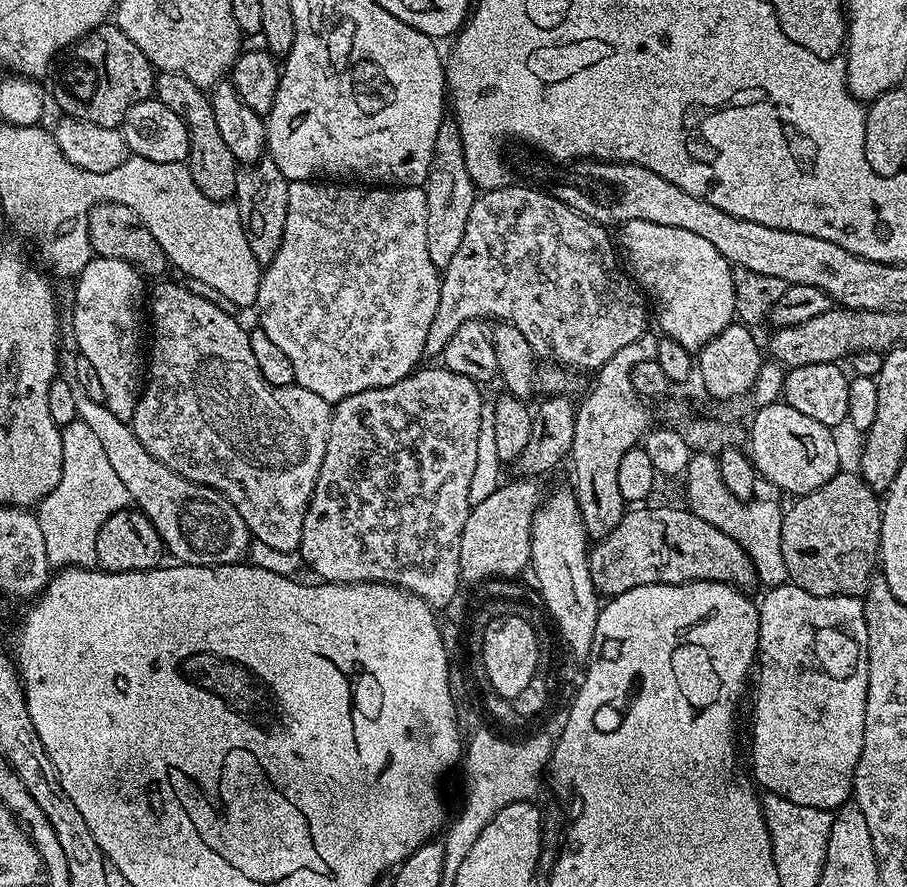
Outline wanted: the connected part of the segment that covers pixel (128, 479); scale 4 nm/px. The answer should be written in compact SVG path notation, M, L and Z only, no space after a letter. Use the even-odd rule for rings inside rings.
M76 386L73 387L72 393L77 417L85 420L90 426L90 430L94 430L94 434L98 434L98 442L102 442L102 450L106 450L106 458L110 458L110 466L114 466L114 472L118 474L118 478L122 478L122 484L126 486L129 499L139 511L143 512L146 518L150 518L154 530L158 530L167 555L173 561L211 568L213 564L239 564L249 555L250 533L246 522L242 518L242 514L238 514L238 510L234 510L234 506L221 492L210 486L202 486L198 482L190 482L186 478L182 478L182 474L178 474L167 468L162 462L158 462L158 458L151 456L142 446L142 442L138 442L138 438L132 433L131 423L114 418L114 414L110 414L108 407L103 403L99 404L91 400L86 395L86 390Z

